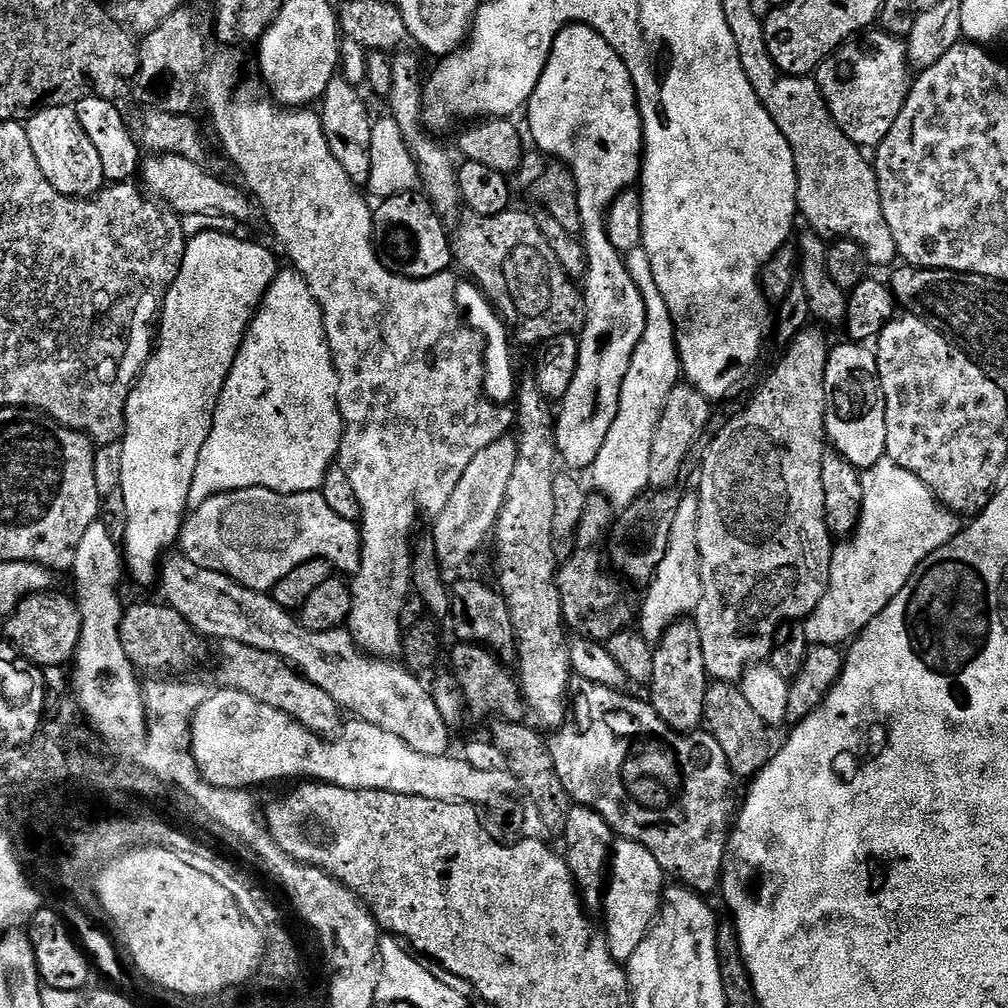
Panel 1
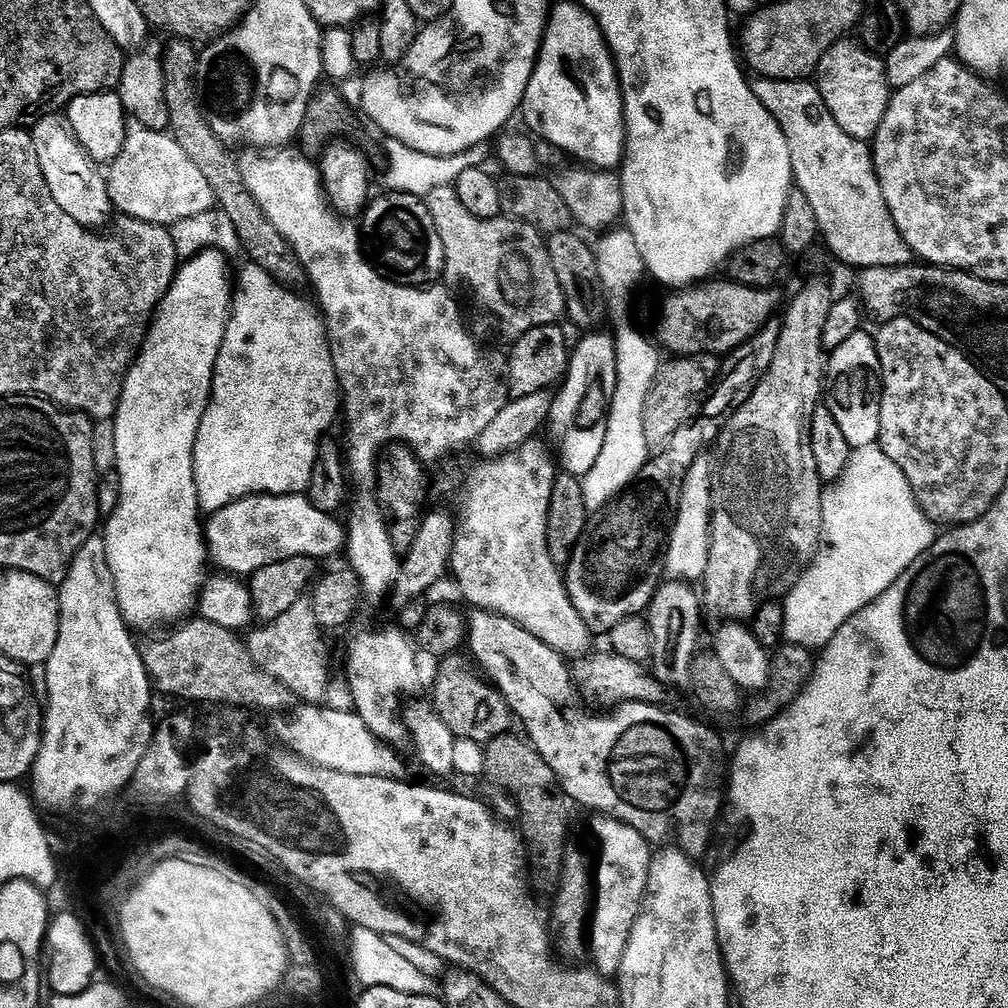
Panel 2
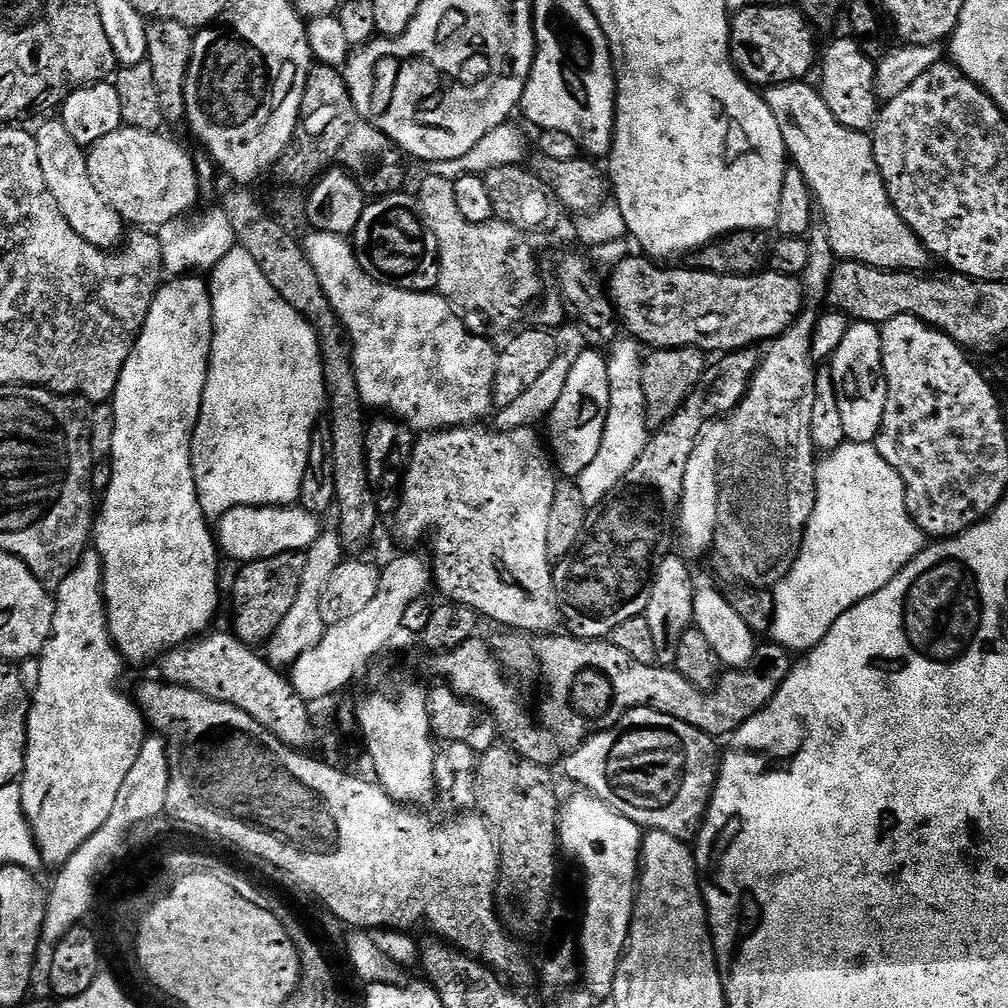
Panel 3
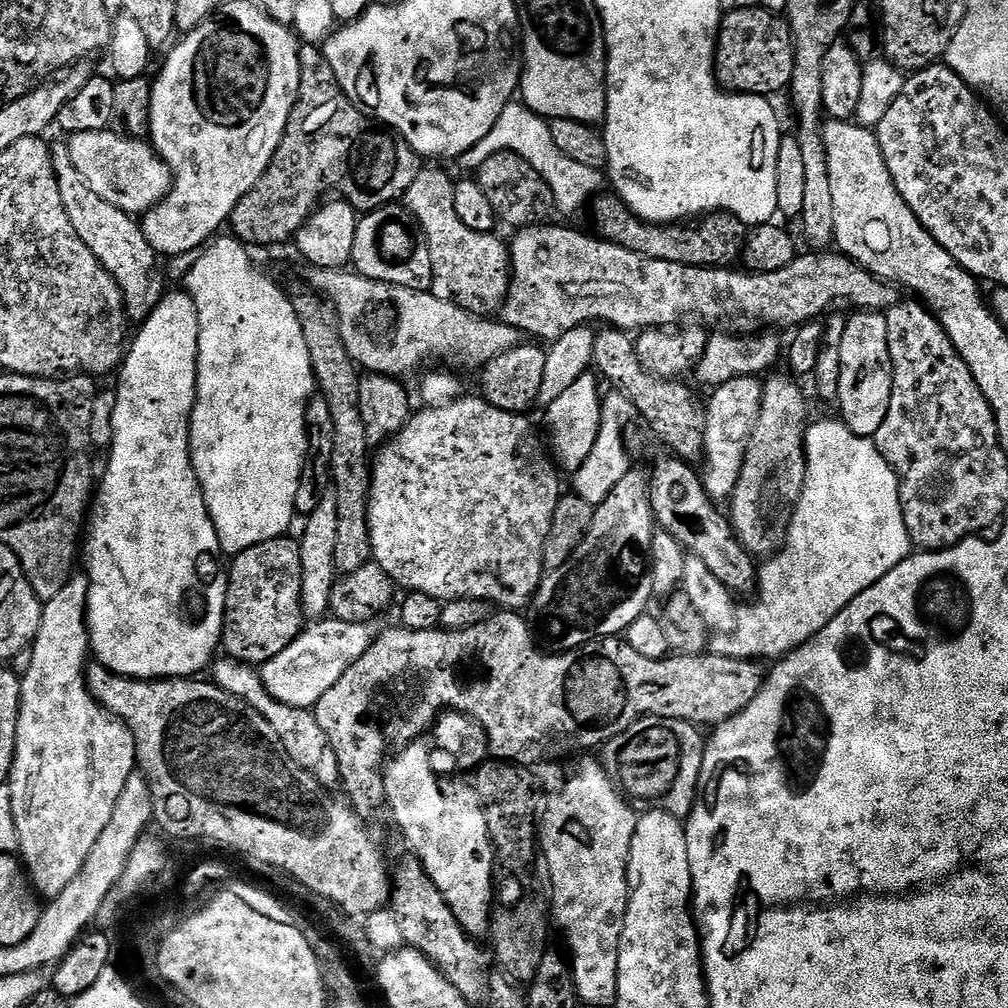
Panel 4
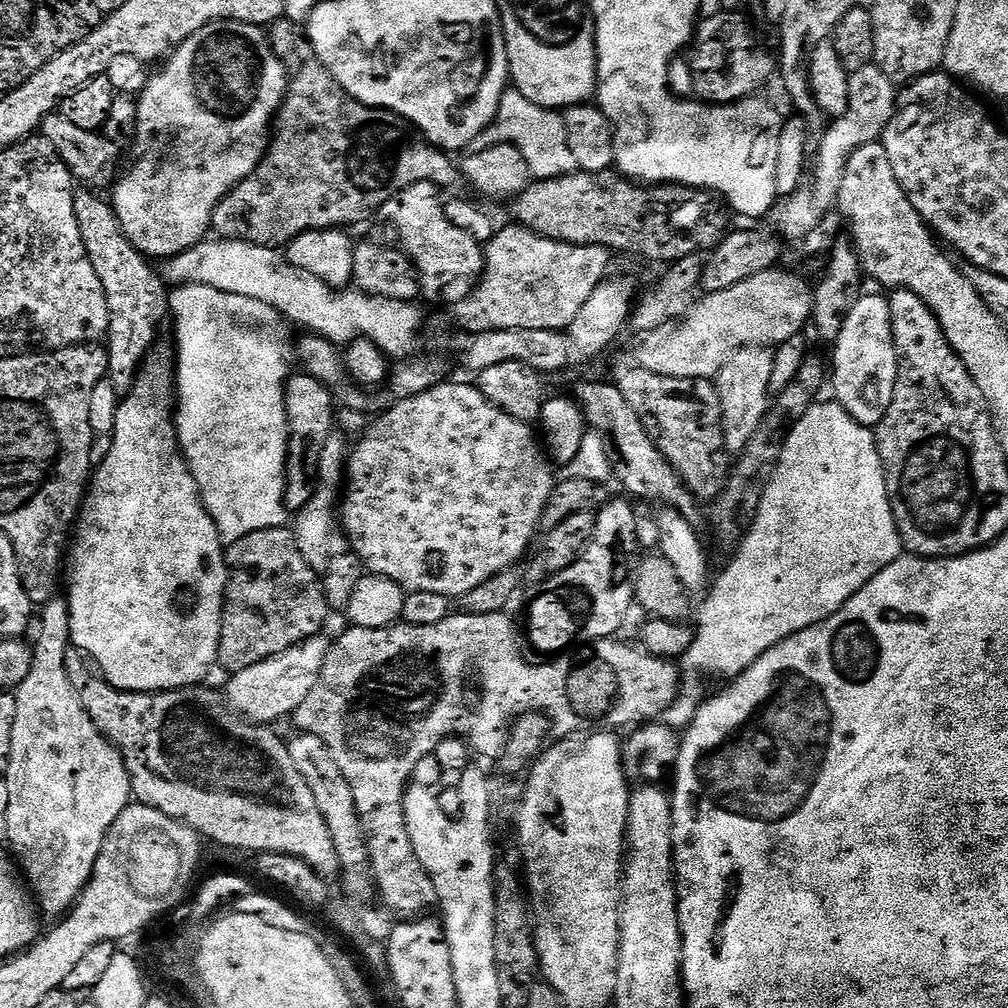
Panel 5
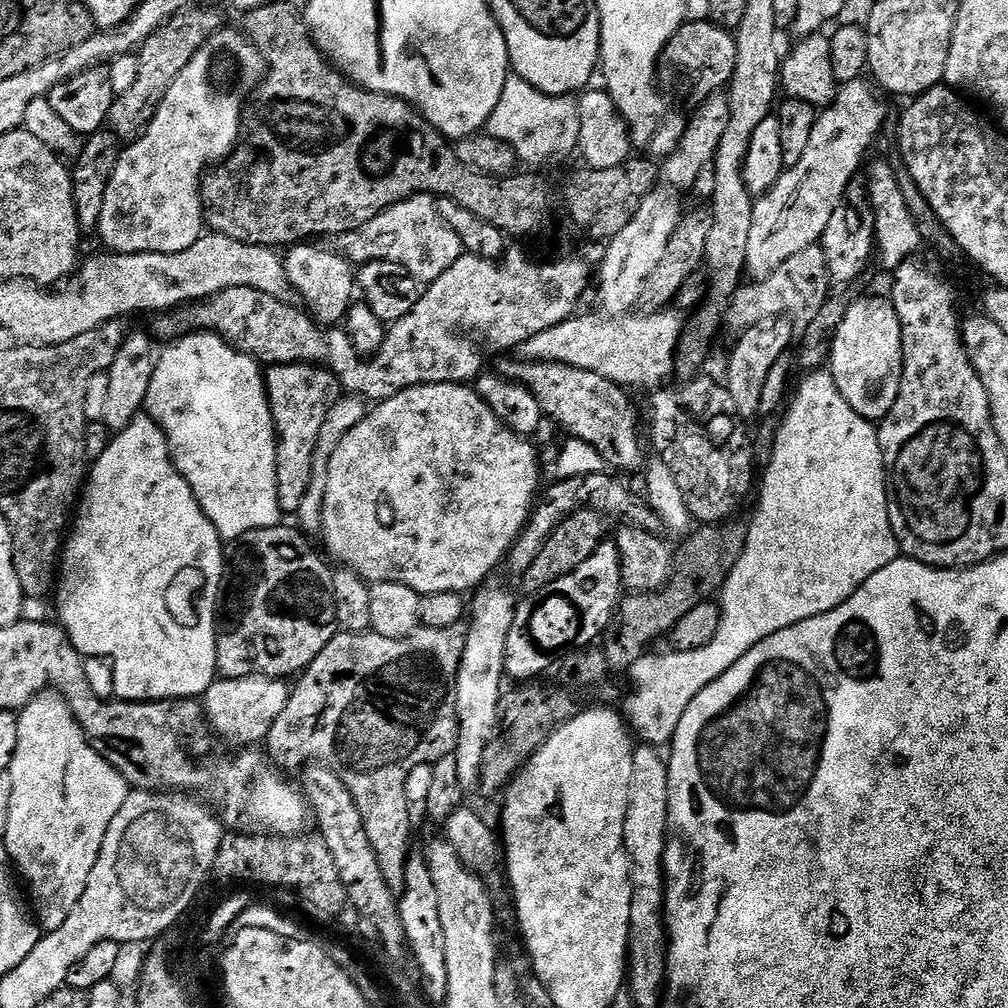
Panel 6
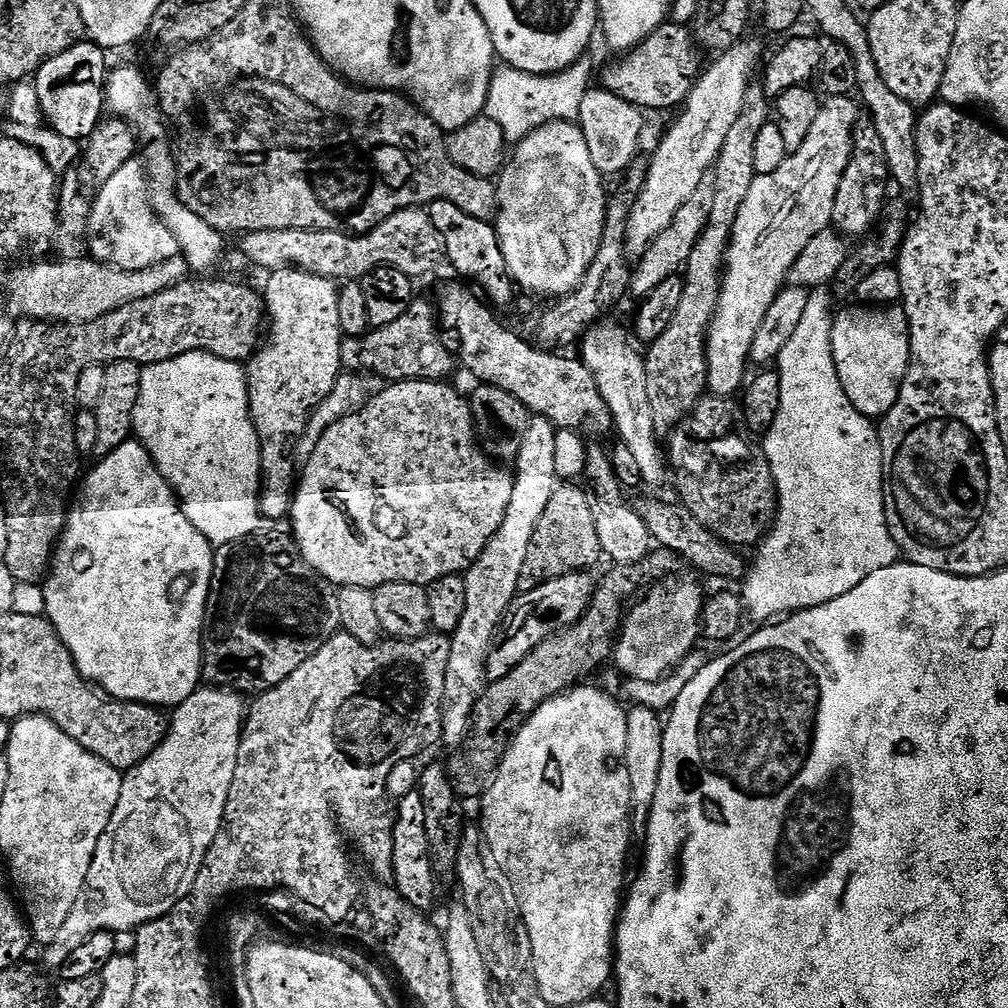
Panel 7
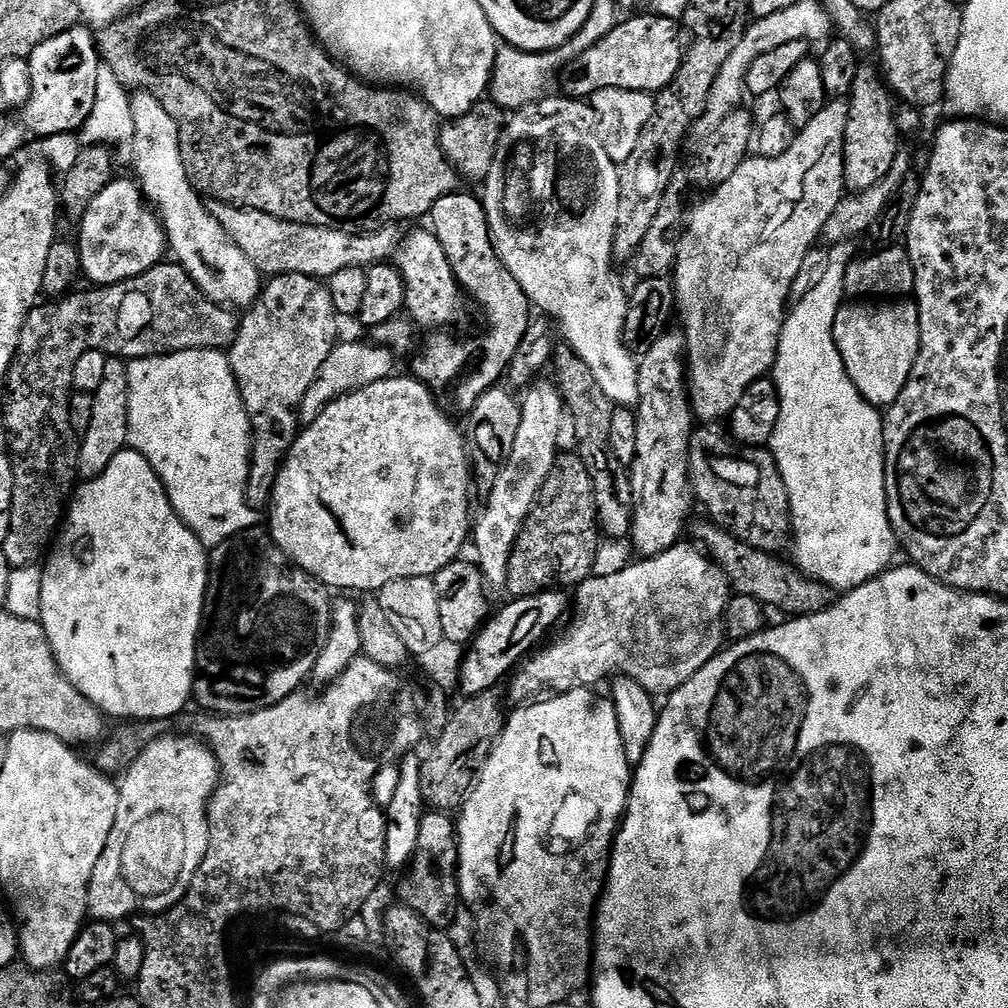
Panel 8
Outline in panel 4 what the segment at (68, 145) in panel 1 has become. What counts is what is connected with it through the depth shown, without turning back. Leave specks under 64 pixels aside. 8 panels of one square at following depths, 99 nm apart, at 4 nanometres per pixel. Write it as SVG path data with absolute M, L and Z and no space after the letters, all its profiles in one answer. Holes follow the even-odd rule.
M60 142L56 145L53 143L50 151L62 206L66 206L70 226L78 230L78 238L82 238L82 242L86 242L86 246L90 246L90 250L96 253L101 266L116 277L120 289L124 291L125 305L144 303L148 303L148 306L155 305L164 295L166 285L158 277L152 276L152 263L158 260L158 256L148 247L143 227L139 223L132 224L133 217L127 212L118 210L118 206L110 206L110 202L94 196L86 186L86 182L74 175L67 143Z

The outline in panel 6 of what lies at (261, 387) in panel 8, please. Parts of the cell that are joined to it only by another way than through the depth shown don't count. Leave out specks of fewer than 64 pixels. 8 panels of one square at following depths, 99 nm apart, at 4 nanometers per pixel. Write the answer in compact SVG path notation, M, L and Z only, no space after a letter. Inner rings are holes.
M301 242L287 249L288 256L283 257L286 278L291 291L297 292L306 305L307 311L321 325L336 326L347 317L349 308L354 303L354 293L358 284L354 279L353 267L339 252L327 252L324 248L315 248L315 243ZM274 364L267 369L264 386L268 389L268 405L272 411L272 421L276 427L276 489L278 502L285 513L295 514L306 498L306 490L312 477L312 463L316 457L318 434L326 414L341 395L340 381L336 375L323 366L315 364Z

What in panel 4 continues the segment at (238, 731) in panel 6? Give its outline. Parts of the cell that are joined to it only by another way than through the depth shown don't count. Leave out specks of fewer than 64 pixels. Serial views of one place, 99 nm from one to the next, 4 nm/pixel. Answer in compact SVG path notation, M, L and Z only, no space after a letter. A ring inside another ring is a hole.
M320 618L316 624L305 627L282 654L278 654L270 662L266 662L259 669L260 677L264 679L266 690L278 702L288 706L298 706L309 710L315 709L316 703L346 674L366 650L370 650L374 639L371 623L342 622L335 618Z

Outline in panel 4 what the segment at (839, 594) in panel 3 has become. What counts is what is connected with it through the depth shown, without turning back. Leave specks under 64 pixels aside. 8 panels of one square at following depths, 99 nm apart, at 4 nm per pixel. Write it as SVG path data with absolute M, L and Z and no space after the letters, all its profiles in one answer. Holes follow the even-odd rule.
M836 420L809 423L804 434L806 482L788 523L788 535L780 550L759 565L760 600L737 611L736 629L711 637L710 648L715 655L758 661L763 661L764 656L787 656L800 644L814 639L858 594L886 578L913 551L900 505L900 479L896 472L882 458L875 439L854 434L847 424Z

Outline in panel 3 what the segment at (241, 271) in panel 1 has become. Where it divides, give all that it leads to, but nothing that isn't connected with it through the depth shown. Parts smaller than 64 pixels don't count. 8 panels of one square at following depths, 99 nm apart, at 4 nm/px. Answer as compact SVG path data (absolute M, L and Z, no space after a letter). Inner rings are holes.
M189 274L161 283L150 306L150 314L146 314L146 322L142 326L139 338L136 339L134 350L130 358L126 358L126 366L122 366L116 392L110 401L114 410L114 446L110 457L112 477L110 486L102 493L101 500L104 501L101 504L99 501L98 511L94 516L94 551L99 554L104 567L104 607L108 618L108 632L112 635L117 650L129 665L144 664L152 659L155 661L172 648L178 648L182 644L187 644L189 640L196 639L197 636L205 635L213 627L212 619L220 608L221 557L218 555L218 541L210 527L208 517L204 515L202 506L198 502L192 469L192 432L196 429L202 410L202 394L206 390L208 359L211 353L212 293L209 281L203 275Z

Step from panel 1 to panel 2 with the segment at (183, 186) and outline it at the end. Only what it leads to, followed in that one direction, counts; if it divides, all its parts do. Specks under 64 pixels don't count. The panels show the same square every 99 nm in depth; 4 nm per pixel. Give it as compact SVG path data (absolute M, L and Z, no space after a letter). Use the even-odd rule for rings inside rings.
M143 126L137 129L137 132L129 131L118 158L106 172L113 209L125 216L165 226L215 209L216 195L210 190L210 182L206 182L174 137L167 131L154 132Z

